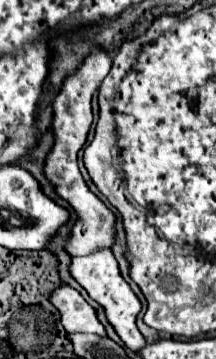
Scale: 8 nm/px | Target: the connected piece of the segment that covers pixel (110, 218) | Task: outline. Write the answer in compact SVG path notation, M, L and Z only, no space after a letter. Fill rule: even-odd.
M93 50L93 54L85 58L85 62L77 68L77 72L63 82L59 96L53 102L55 146L47 156L45 176L55 184L59 196L65 198L79 216L79 220L73 226L73 234L67 242L67 252L71 256L89 256L93 252L99 252L99 248L111 250L115 244L115 236L117 236L117 228L115 228L117 216L93 192L89 192L77 166L77 152L85 144L89 126L93 122L91 98L93 98L93 92L103 82L103 78L109 74L109 70L111 70L111 56L107 56L103 50Z

